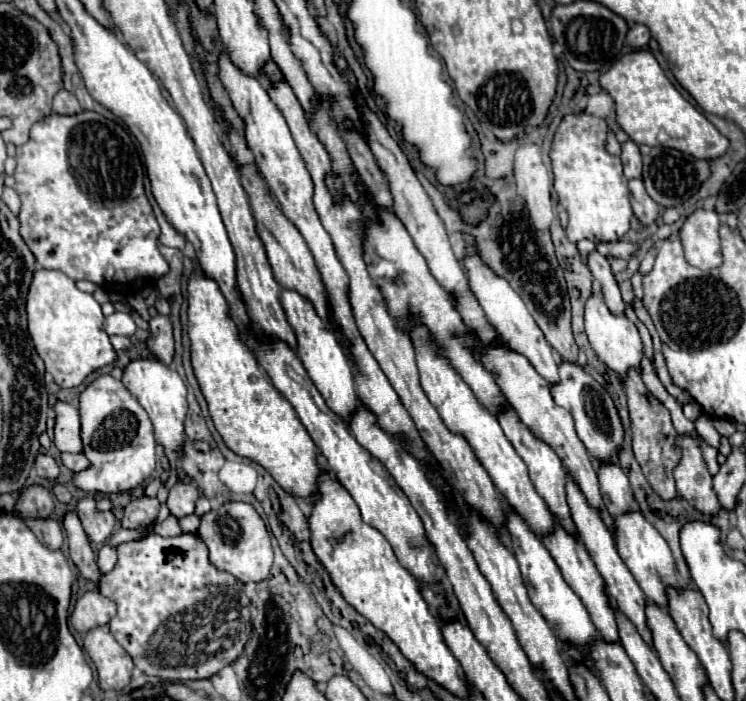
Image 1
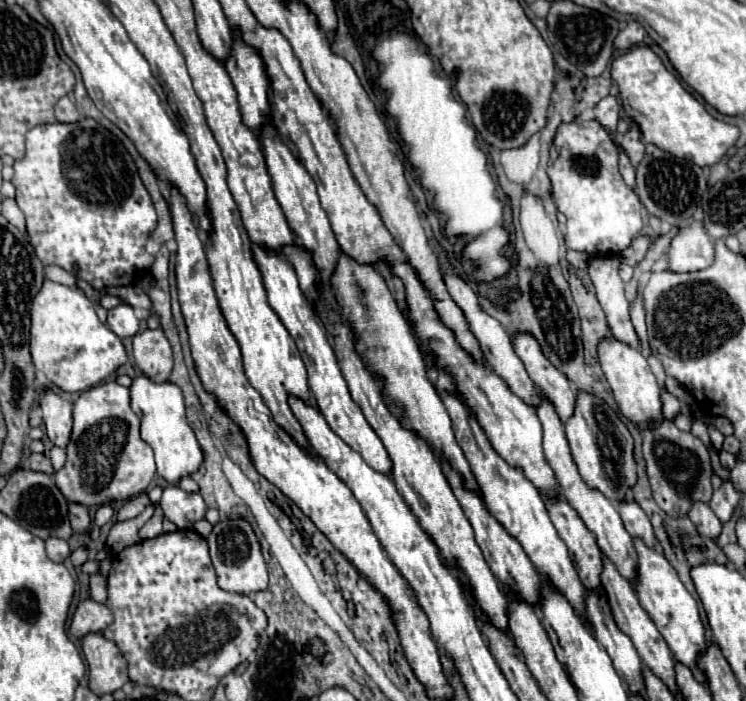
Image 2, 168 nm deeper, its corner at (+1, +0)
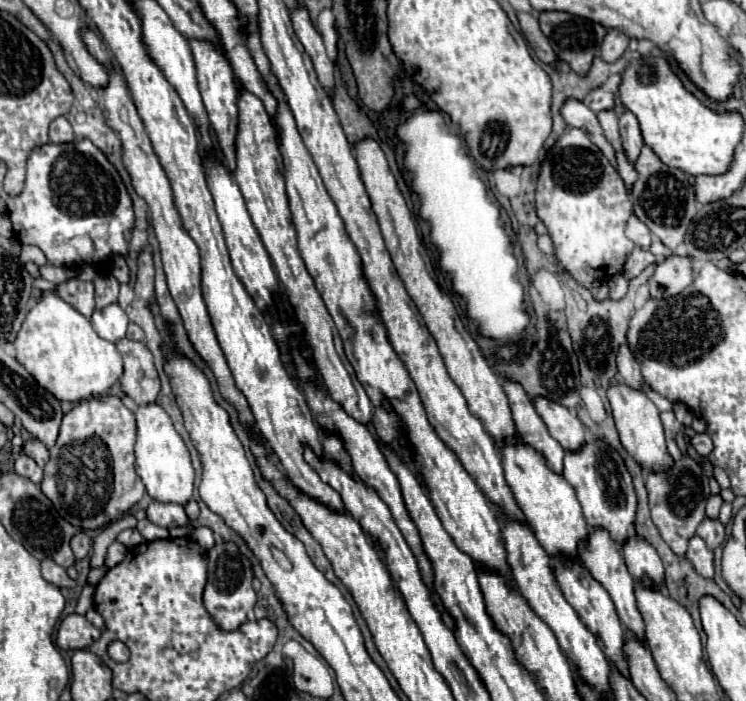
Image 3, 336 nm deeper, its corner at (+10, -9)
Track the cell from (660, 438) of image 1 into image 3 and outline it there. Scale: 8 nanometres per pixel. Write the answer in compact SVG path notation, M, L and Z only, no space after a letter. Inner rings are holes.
M682 453L682 459L674 461L670 469L650 473L646 477L646 489L650 499L652 521L658 527L662 539L672 547L674 553L686 553L688 539L696 533L696 527L704 519L704 507L710 497L708 477L704 477L702 467L688 453Z

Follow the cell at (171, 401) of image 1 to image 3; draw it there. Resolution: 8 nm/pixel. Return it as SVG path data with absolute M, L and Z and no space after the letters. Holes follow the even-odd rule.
M150 403L140 405L134 417L136 417L136 447L134 447L136 473L144 481L148 495L162 503L186 505L194 489L194 467L190 461L188 447L174 429L170 415L158 403Z

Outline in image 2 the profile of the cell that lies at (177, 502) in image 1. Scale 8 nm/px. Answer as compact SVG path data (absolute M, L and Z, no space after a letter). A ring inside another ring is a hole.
M167 486L163 490L159 508L163 510L163 516L173 524L177 524L177 528L181 530L193 528L193 524L203 520L207 512L201 494L189 494L179 486Z

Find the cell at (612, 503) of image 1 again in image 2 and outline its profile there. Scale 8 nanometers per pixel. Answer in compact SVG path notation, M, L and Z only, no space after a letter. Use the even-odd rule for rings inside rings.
M621 502L617 504L617 510L621 514L621 520L625 524L625 530L633 536L633 538L639 538L643 540L645 546L649 548L655 548L657 544L657 538L653 534L653 526L647 518L647 514L639 508L637 502Z

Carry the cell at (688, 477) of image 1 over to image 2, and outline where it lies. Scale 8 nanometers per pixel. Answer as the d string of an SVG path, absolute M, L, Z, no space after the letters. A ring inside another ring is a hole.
M695 504L695 508L691 508L691 512L689 512L689 520L695 524L697 532L703 538L711 538L711 540L719 538L719 534L721 534L721 522L711 512L709 504Z

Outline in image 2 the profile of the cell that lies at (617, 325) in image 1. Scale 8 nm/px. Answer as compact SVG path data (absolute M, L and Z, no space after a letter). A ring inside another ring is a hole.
M607 338L603 340L603 344L599 344L599 362L623 416L637 426L659 426L663 422L661 388L641 352L637 348L619 344L619 340L615 338Z

